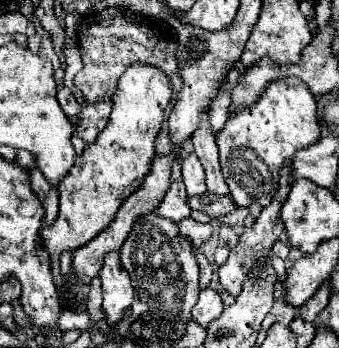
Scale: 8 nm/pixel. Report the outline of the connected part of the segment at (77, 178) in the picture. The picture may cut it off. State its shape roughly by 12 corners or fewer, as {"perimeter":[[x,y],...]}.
{"perimeter":[[131,64],[107,128],[59,182],[41,230],[63,302],[59,254],[87,244],[141,186],[173,94]]}

